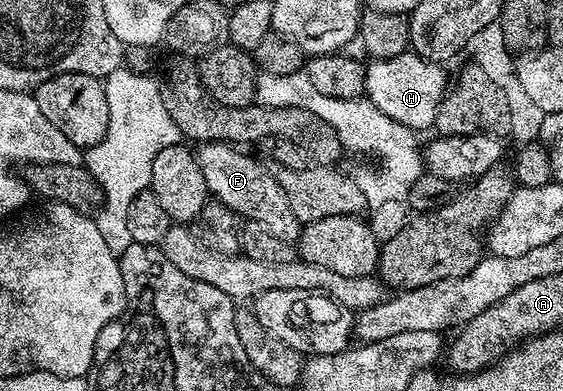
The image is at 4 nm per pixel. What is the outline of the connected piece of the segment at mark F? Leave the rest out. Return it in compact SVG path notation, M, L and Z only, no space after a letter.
M206 142L195 151L202 176L206 176L209 195L229 206L241 219L262 224L266 232L278 236L278 240L295 243L302 223L298 216L294 216L294 208L290 208L290 200L286 200L286 192L282 192L278 180L274 180L263 161L255 162L243 152L243 149L225 142Z

